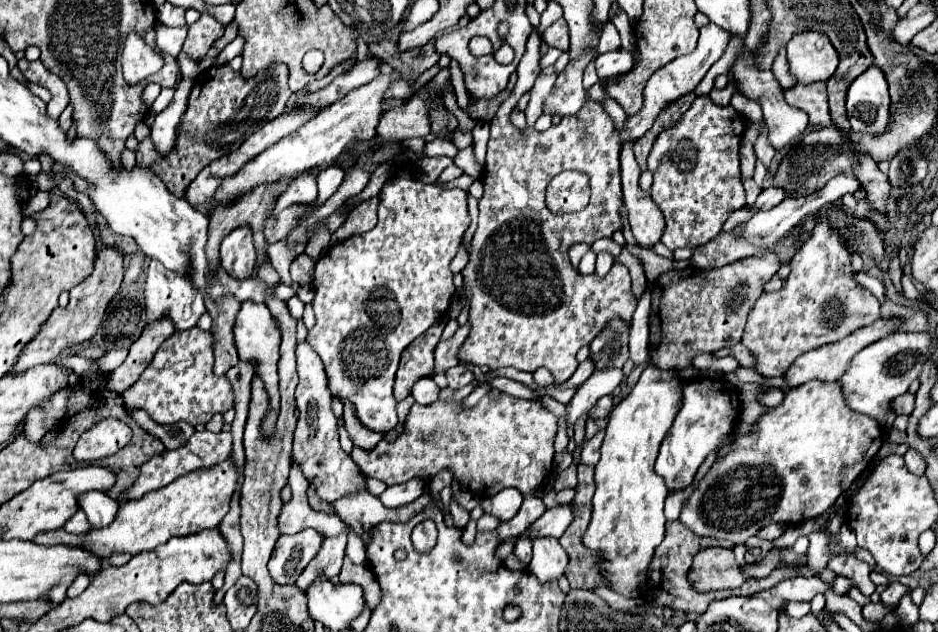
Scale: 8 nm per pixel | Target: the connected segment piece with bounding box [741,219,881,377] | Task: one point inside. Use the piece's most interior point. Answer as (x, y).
(820, 303)

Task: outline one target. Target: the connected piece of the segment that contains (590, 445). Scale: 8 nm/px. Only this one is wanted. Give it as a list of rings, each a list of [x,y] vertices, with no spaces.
[[[600,431],[584,444],[581,452],[581,463],[583,463],[583,465],[591,465],[591,467],[596,466],[600,459],[600,448],[604,436],[605,432]]]

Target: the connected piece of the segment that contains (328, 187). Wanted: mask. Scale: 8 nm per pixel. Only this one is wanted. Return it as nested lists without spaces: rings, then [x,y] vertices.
[[[329,167],[319,173],[317,187],[319,197],[312,204],[322,205],[334,192],[337,191],[345,177],[345,171],[338,167]]]

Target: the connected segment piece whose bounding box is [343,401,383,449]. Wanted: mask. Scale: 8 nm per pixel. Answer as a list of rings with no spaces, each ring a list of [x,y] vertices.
[[[351,401],[345,403],[345,425],[347,425],[347,431],[349,431],[349,437],[353,439],[353,445],[359,445],[361,449],[373,449],[383,435],[379,435],[379,431],[367,431],[359,419],[355,419],[355,407],[351,405]]]

